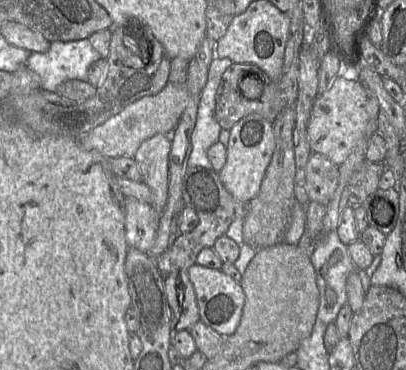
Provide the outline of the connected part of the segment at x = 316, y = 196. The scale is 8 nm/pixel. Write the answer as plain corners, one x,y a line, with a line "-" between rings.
312,153
306,165
306,192
310,201
327,205
339,180
339,165
325,156

